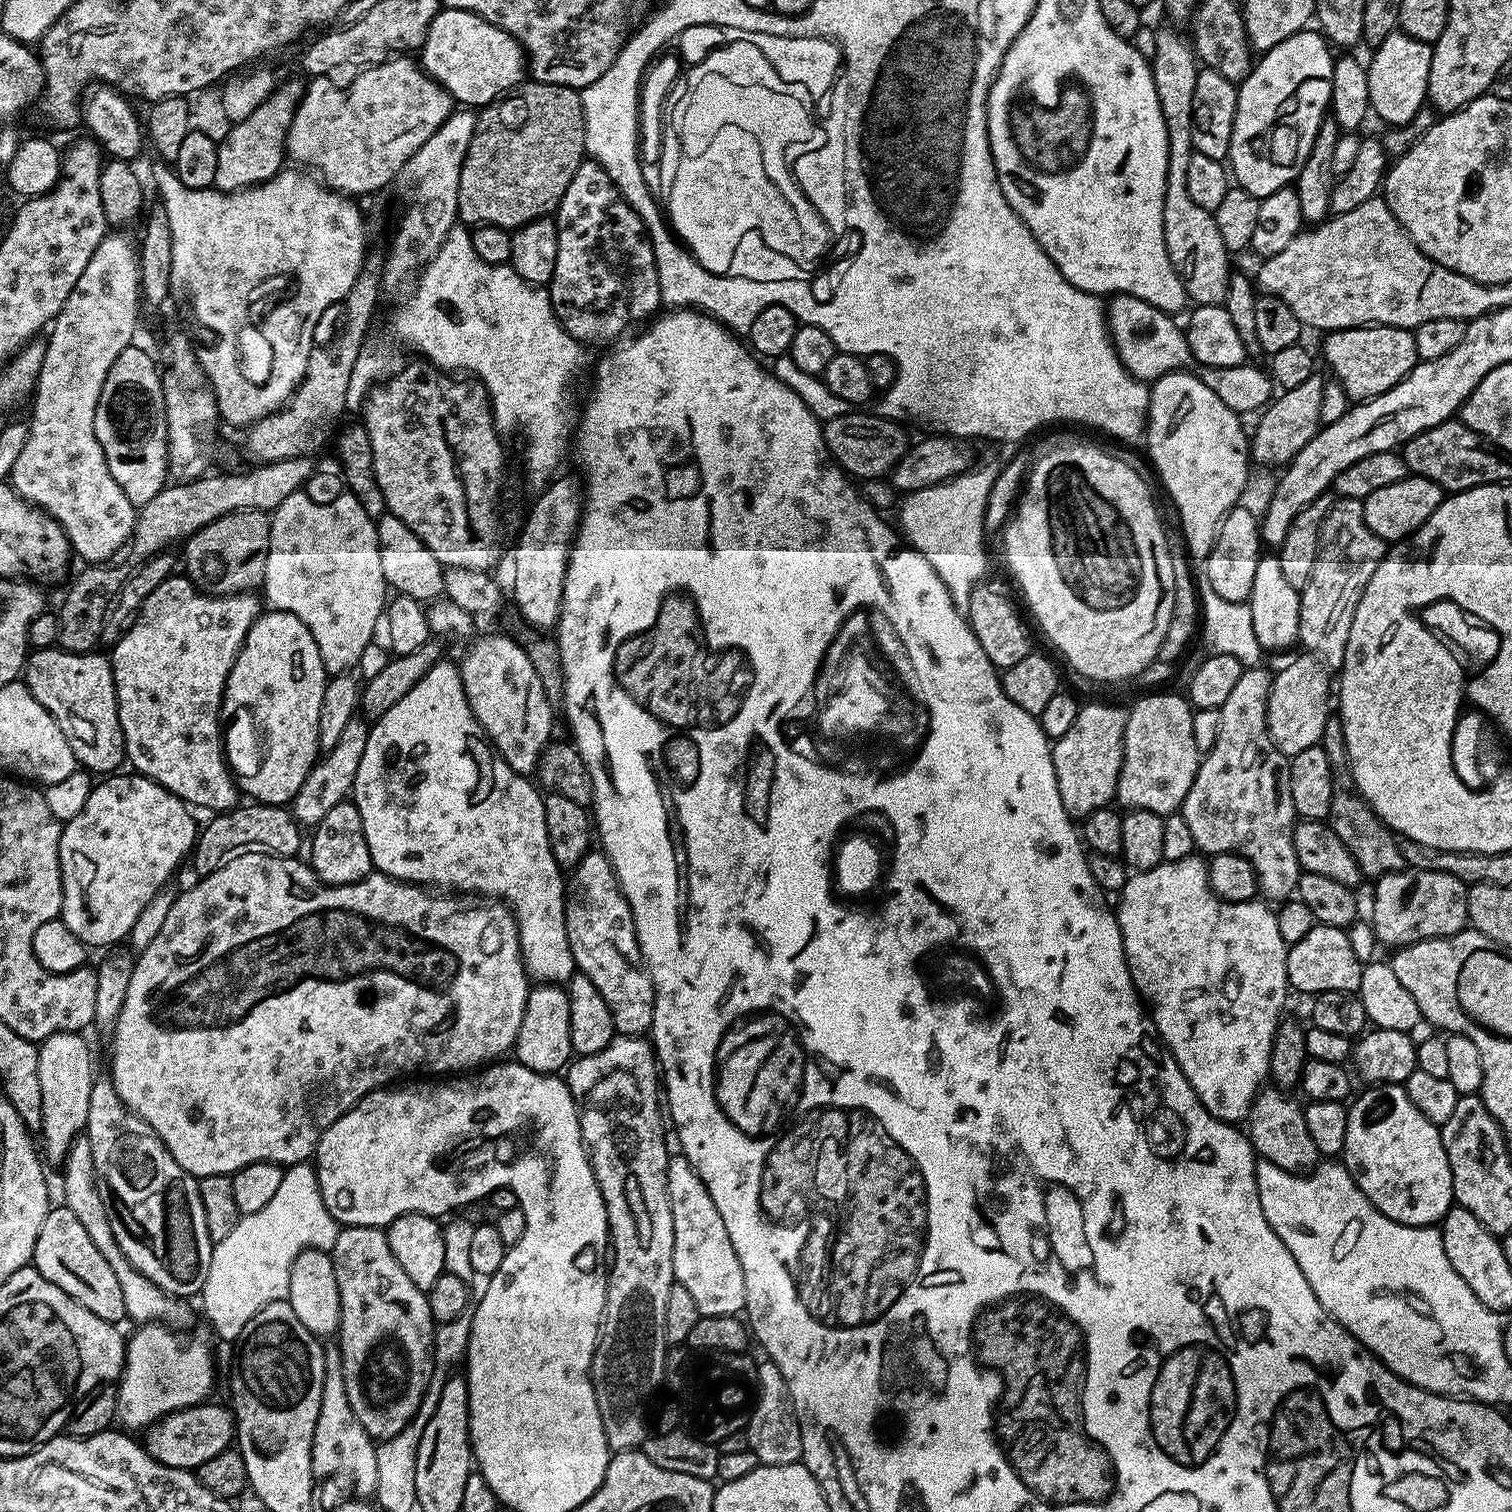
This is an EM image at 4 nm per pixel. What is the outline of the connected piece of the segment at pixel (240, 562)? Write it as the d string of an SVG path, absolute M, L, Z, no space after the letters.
M253 510L226 514L188 537L183 545L183 571L200 591L213 596L233 596L236 592L259 589L266 574L271 529L269 513Z

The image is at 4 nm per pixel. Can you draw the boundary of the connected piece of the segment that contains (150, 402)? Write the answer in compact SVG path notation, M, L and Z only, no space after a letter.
M129 346L114 358L110 366L110 374L106 374L106 382L102 386L102 394L98 398L98 406L94 414L94 430L98 442L102 446L102 454L106 458L106 466L122 486L122 494L130 498L134 505L145 504L166 487L169 479L168 471L168 427L166 426L166 410L164 409L164 391L162 390L161 369L152 361L152 356L144 348Z

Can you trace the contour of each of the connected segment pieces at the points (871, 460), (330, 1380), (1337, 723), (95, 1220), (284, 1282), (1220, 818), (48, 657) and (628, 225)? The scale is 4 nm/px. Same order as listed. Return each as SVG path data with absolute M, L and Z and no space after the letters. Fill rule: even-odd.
M872 410L844 411L848 412L840 412L837 416L830 417L828 421L826 419L823 421L825 446L829 455L837 467L857 481L887 477L910 446L908 432L904 429L907 427L895 418L877 416Z
M335 1343L324 1344L324 1373L322 1374L322 1402L318 1414L318 1426L314 1426L314 1442L312 1443L312 1475L336 1476L339 1472L348 1472L350 1479L356 1483L355 1495L368 1498L373 1495L375 1483L378 1482L377 1445L372 1437L366 1434L362 1422L354 1414L354 1406L350 1406L350 1398L346 1394L346 1378L340 1369L340 1350Z
M1329 715L1326 730L1322 730L1319 746L1322 750L1326 750L1326 758L1330 761L1330 778L1332 779L1330 814L1326 823L1334 830L1334 834L1338 834L1338 838L1342 838L1342 842L1350 850L1350 854L1354 856L1354 862L1358 862L1361 877L1379 878L1386 874L1403 872L1406 867L1404 853L1398 843L1396 833L1380 821L1375 810L1356 791L1356 784L1352 780L1352 767L1348 761L1346 738L1342 734L1342 722L1339 715Z
M81 1134L72 1140L70 1150L62 1165L62 1171L64 1171L63 1207L74 1210L78 1222L82 1222L82 1227L86 1230L86 1234L90 1234L94 1246L98 1246L102 1258L106 1258L106 1262L110 1262L110 1270L114 1270L114 1275L118 1277L118 1286L122 1286L122 1302L126 1302L127 1319L129 1321L136 1320L137 1325L163 1322L169 1326L176 1326L179 1320L186 1319L189 1301L178 1296L171 1296L170 1293L163 1292L161 1288L154 1286L154 1282L150 1282L150 1278L143 1276L129 1262L126 1254L122 1254L122 1250L114 1238L114 1230L110 1230L106 1202L102 1202L102 1194L96 1181L94 1150L90 1150L87 1135Z
M308 1162L291 1165L274 1198L258 1214L241 1216L229 1236L215 1241L202 1293L204 1316L212 1323L214 1336L216 1331L215 1339L239 1340L246 1322L262 1306L287 1300L294 1258L309 1250L330 1250L340 1229L322 1202L315 1167Z
M1264 666L1245 667L1229 698L1219 708L1218 738L1211 750L1203 753L1194 786L1190 786L1190 794L1186 794L1184 799L1182 815L1186 818L1186 826L1190 826L1190 835L1194 837L1201 853L1236 852L1250 862L1256 875L1259 895L1268 902L1283 902L1295 893L1302 869L1292 837L1292 829L1296 827L1298 817L1294 810L1294 798L1290 798L1289 757L1280 753L1268 737L1266 710L1272 678L1273 673L1267 672Z
M59 646L35 649L24 661L22 683L58 722L77 765L92 774L112 774L126 760L124 735L118 718L112 661L98 653L68 652Z
M603 187L568 188L554 213L558 230L558 258L554 258L554 274L546 287L558 322L581 345L616 340L631 324L655 317L662 308L658 266L646 226L617 188Z

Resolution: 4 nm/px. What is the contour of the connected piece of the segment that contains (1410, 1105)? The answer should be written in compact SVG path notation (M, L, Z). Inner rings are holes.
M1377 1084L1365 1089L1360 1097L1357 1095L1351 1101L1348 1110L1346 1142L1342 1153L1344 1167L1354 1178L1358 1190L1362 1190L1362 1194L1366 1194L1369 1202L1386 1214L1386 1218L1419 1228L1439 1225L1454 1204L1450 1162L1442 1146L1439 1127L1432 1124L1430 1118L1414 1106L1414 1102L1410 1102L1403 1084Z

